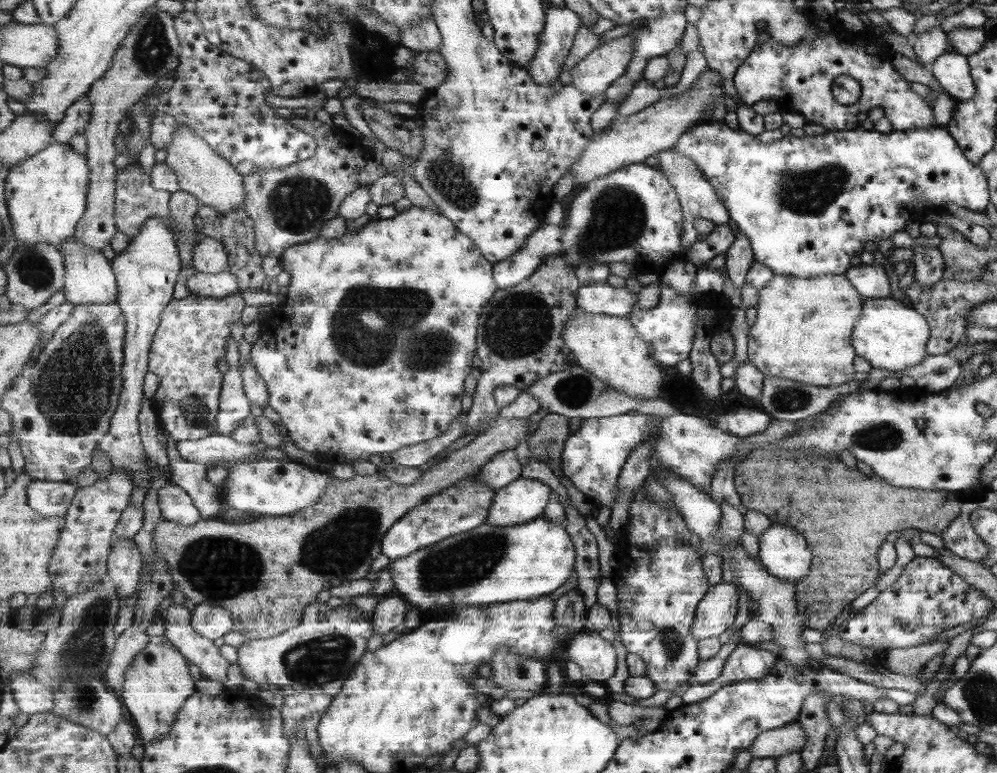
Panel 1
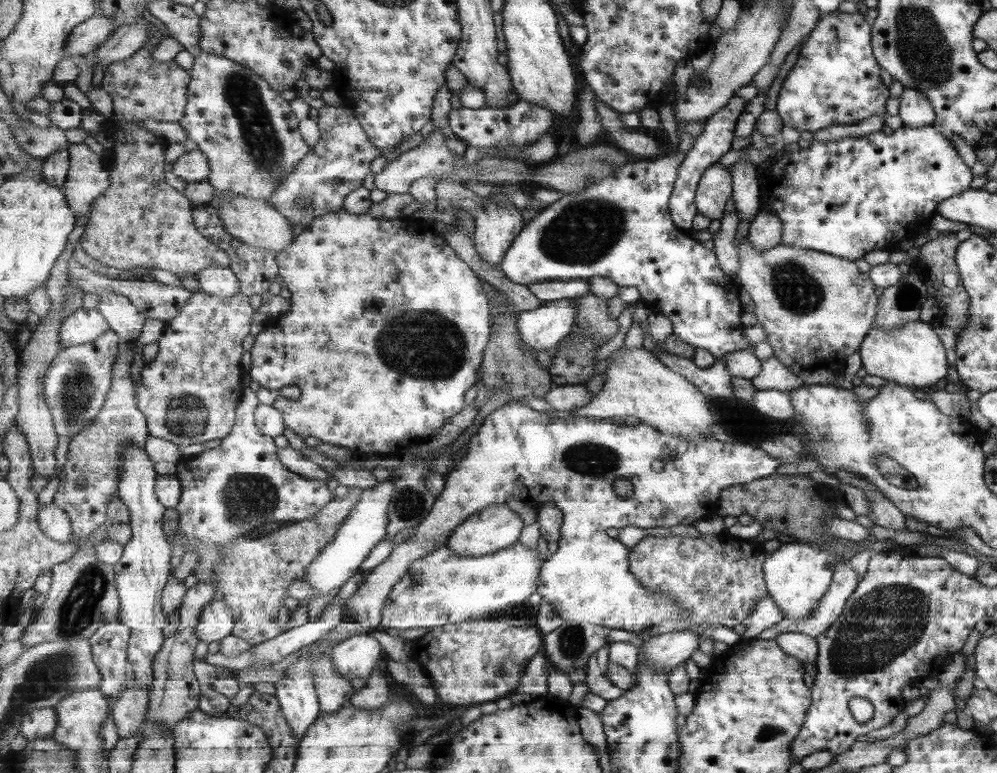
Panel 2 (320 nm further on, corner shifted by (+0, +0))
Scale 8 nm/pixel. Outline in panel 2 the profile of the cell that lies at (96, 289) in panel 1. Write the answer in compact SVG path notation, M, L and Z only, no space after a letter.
M113 291L99 293L97 310L105 316L111 329L115 330L115 333L125 342L138 339L145 328L147 318L139 312L129 298Z

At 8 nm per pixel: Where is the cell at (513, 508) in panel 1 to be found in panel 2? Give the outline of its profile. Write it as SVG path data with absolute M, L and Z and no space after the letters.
M496 504L486 508L483 512L478 512L478 514L471 516L469 520L458 526L446 545L459 557L491 555L519 543L523 528L525 528L523 520L517 515L517 512L511 510L507 504Z

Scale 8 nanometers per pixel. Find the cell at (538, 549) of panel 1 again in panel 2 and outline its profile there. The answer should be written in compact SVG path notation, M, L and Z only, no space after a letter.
M521 543L495 554L479 557L459 557L449 549L449 546L443 545L439 551L411 564L408 573L393 588L387 599L379 629L397 628L399 631L413 628L434 629L451 623L465 623L469 618L471 620L485 618L485 612L497 614L497 610L503 610L507 606L527 603L527 598L538 590L543 564L544 561L539 559L537 548L529 550Z

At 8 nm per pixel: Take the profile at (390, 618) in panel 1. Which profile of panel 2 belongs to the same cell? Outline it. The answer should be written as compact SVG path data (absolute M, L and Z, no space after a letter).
M368 633L340 641L330 650L336 671L347 680L363 678L367 681L381 661L381 656L382 644Z

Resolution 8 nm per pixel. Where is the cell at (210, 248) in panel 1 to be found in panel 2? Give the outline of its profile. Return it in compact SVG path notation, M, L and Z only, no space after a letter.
M209 266L199 272L198 280L202 292L221 299L233 299L241 293L241 283L237 274L228 268L221 266Z

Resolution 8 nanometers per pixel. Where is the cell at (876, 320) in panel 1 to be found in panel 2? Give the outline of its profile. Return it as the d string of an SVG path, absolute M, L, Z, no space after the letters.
M911 321L904 324L899 331L891 333L883 333L876 326L871 326L857 352L862 362L861 367L866 374L879 376L903 387L940 387L945 382L949 366L945 361L945 348L933 329L929 323L923 321Z

